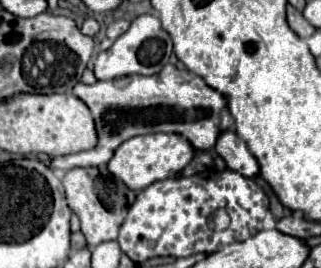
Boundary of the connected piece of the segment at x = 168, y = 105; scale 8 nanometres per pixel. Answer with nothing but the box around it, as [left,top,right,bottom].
[51,65,233,169]

